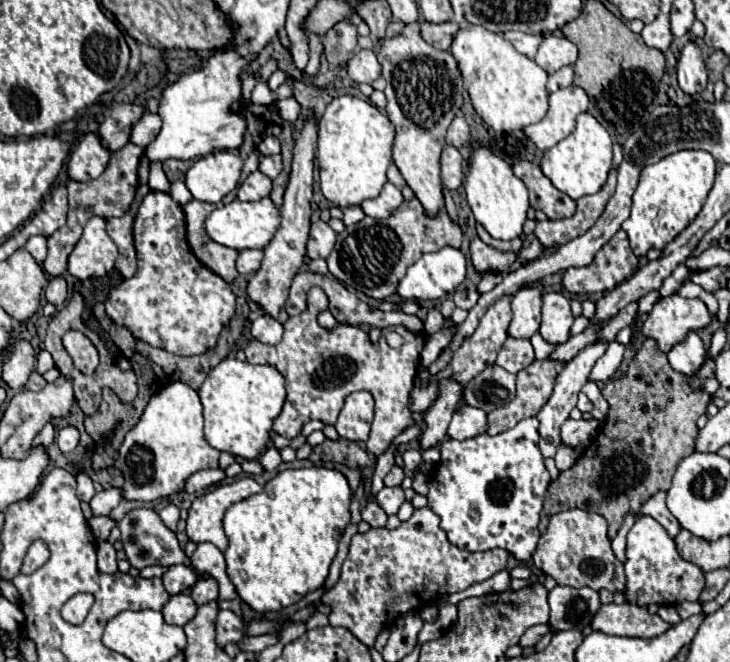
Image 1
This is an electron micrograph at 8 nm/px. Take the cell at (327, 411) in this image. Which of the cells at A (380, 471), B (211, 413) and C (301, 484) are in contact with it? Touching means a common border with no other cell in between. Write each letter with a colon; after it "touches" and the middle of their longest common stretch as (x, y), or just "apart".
A: touches (382, 452)
B: touches (285, 387)
C: apart

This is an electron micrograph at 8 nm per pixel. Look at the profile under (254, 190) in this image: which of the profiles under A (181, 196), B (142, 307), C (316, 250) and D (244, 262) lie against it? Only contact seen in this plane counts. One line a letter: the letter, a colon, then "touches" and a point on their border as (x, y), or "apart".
A: apart
B: apart
C: apart
D: apart

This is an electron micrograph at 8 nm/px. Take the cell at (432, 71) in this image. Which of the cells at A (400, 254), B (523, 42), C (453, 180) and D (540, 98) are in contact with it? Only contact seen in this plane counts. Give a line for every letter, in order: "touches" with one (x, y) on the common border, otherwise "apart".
A: touches (423, 208)
B: apart
C: touches (439, 167)
D: touches (458, 69)

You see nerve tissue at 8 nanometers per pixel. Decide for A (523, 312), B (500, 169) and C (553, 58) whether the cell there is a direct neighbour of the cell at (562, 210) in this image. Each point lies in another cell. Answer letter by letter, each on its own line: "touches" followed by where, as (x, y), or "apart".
A: apart
B: touches (522, 182)
C: apart

